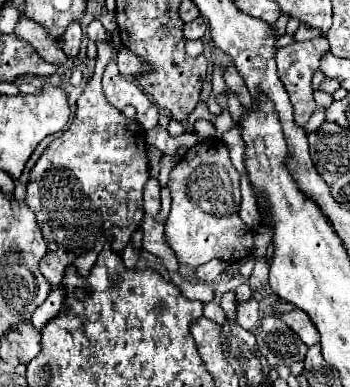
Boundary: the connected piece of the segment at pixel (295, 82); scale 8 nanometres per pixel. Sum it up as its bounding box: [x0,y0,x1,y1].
[277,38,329,126]

